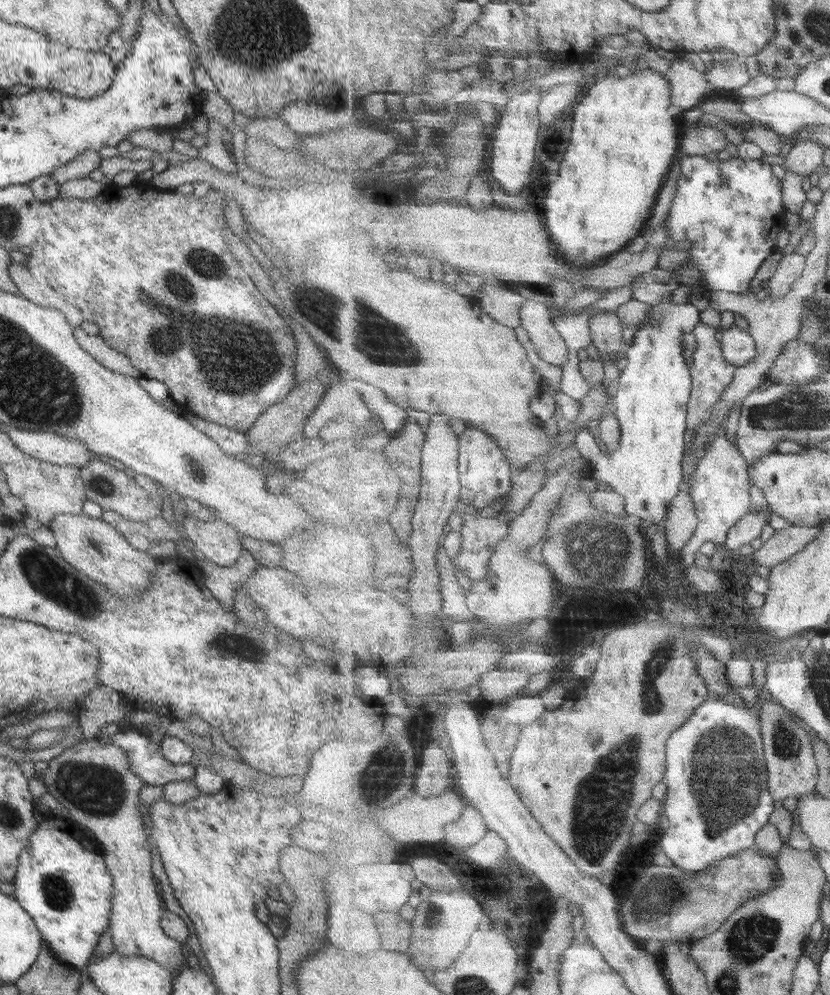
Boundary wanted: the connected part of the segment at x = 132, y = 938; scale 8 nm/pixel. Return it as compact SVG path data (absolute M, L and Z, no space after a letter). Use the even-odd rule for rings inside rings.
M95 738L75 743L47 763L47 768L41 772L41 780L46 792L67 810L71 826L75 824L81 829L86 829L100 844L99 852L111 875L114 892L111 897L112 907L108 922L114 949L122 955L150 958L168 970L180 966L184 963L181 945L165 936L160 927L161 899L155 891L156 887L152 880L149 864L151 852L139 812L141 805L137 794L142 782L128 769L125 753L120 748Z

